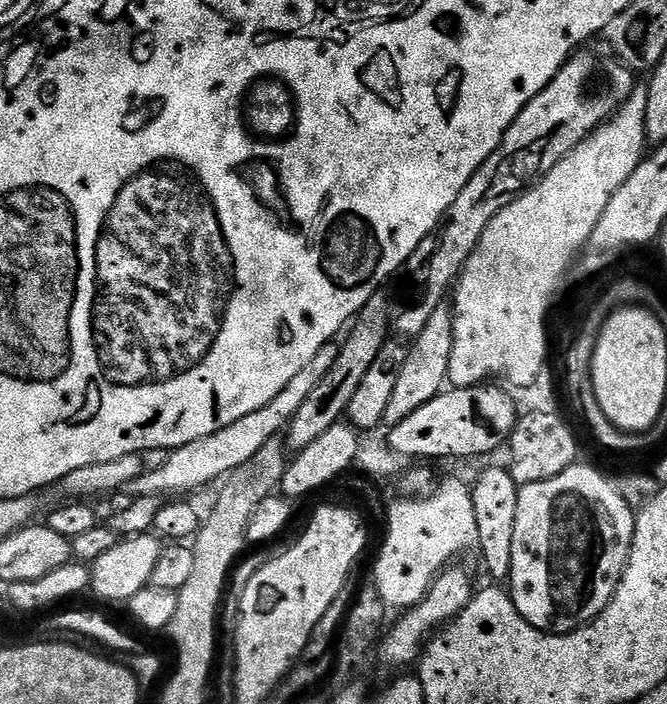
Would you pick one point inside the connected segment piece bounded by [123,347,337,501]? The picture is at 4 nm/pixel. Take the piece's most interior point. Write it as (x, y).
(194, 465)

